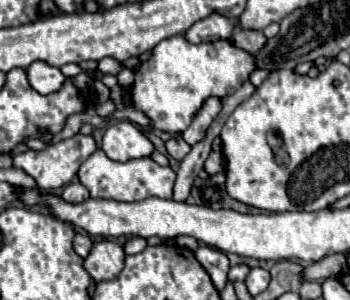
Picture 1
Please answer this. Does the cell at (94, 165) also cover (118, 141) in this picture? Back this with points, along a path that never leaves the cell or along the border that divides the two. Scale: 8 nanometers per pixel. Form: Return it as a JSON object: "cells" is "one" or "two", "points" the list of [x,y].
{"cells":"two","points":[[100,147],[115,162],[128,162],[129,160],[152,157]]}

